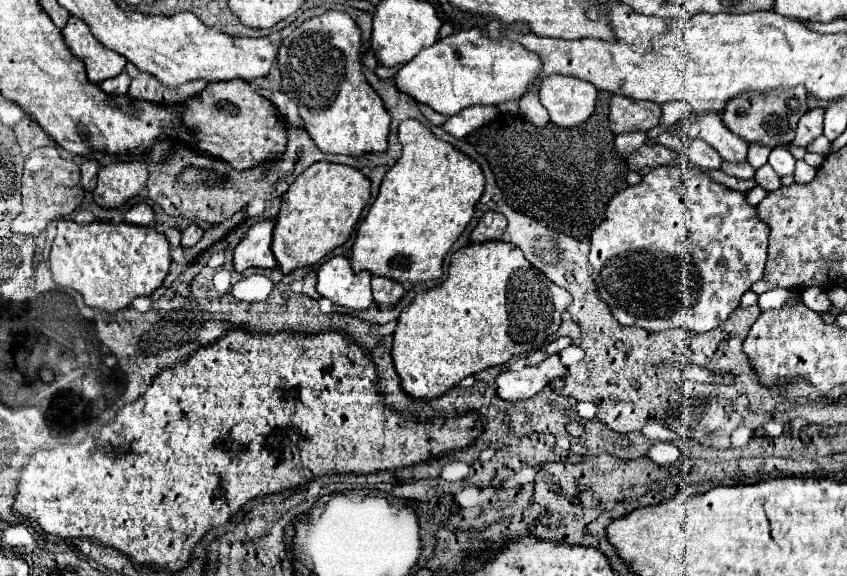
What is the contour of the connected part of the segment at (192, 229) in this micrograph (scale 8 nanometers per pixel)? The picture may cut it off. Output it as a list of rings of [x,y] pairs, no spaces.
[[[192,224],[184,230],[184,238],[182,238],[182,246],[196,246],[202,240],[202,228]]]

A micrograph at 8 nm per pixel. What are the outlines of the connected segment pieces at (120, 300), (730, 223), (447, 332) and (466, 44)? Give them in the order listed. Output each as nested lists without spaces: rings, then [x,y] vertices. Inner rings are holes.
[[[58,220],[58,234],[50,252],[50,272],[54,282],[68,286],[82,294],[84,302],[92,308],[118,312],[130,306],[138,296],[150,296],[156,288],[162,286],[170,266],[170,244],[166,236],[154,228],[132,226],[132,224],[108,224],[108,222],[90,222],[78,224],[74,220]]]
[[[658,166],[640,184],[618,192],[608,204],[606,220],[592,232],[590,266],[598,294],[622,326],[636,326],[646,332],[672,328],[708,332],[720,326],[738,308],[750,284],[762,278],[766,248],[768,228],[758,220],[756,208],[746,204],[742,192],[712,182],[692,168]]]
[[[482,242],[482,244],[470,244],[470,246],[464,246],[460,248],[458,252],[452,254],[450,258],[450,268],[448,268],[448,278],[436,286],[436,288],[430,288],[426,292],[422,292],[420,296],[416,296],[412,300],[412,304],[400,314],[398,318],[398,326],[396,326],[396,332],[394,332],[394,344],[392,344],[392,358],[394,358],[394,366],[396,366],[396,372],[402,380],[402,388],[406,392],[410,392],[410,396],[418,396],[418,398],[438,398],[442,394],[446,394],[448,390],[452,390],[460,380],[464,380],[466,376],[470,374],[476,374],[484,368],[490,368],[490,366],[496,366],[496,364],[504,364],[508,362],[512,356],[516,354],[530,354],[532,350],[542,350],[550,340],[552,336],[556,334],[558,326],[560,326],[560,314],[568,308],[568,304],[572,302],[572,296],[556,286],[546,274],[542,274],[538,268],[534,268],[522,254],[520,248],[516,248],[514,244],[510,242]]]
[[[512,22],[500,30],[500,38],[496,40],[482,34],[480,28],[460,30],[446,36],[410,60],[396,74],[396,86],[416,102],[428,104],[444,116],[458,114],[470,106],[498,106],[520,100],[540,80],[542,60],[536,52],[510,40],[510,32],[524,36],[530,32],[530,24]]]

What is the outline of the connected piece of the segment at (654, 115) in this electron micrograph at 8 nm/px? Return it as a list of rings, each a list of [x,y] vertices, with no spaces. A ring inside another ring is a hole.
[[[614,96],[610,102],[610,130],[614,134],[624,132],[647,132],[658,126],[660,120],[660,105],[644,100]]]

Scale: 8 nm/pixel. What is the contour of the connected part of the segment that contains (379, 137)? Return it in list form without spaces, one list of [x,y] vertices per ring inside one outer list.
[[[328,10],[304,20],[278,50],[282,92],[296,102],[302,126],[324,154],[360,156],[388,148],[390,116],[362,72],[360,36],[362,30],[346,12]]]

